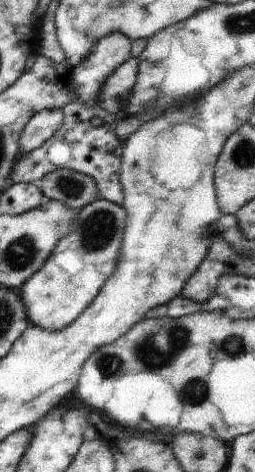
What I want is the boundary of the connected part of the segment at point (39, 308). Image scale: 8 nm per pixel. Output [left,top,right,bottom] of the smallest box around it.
[19,199,127,331]

